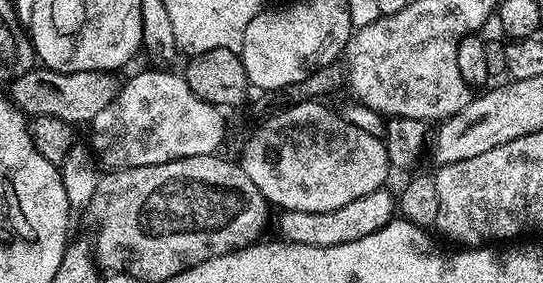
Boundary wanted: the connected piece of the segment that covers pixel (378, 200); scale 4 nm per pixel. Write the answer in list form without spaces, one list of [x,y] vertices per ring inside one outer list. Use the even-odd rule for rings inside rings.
[[[383,188],[381,190],[377,190],[376,192],[368,192],[368,196],[359,196],[357,200],[351,200],[348,204],[344,204],[344,208],[332,208],[332,212],[296,212],[295,210],[283,210],[281,213],[277,215],[278,218],[278,234],[283,243],[293,244],[295,246],[299,246],[300,244],[312,244],[312,248],[332,248],[336,244],[344,244],[348,245],[352,240],[360,240],[364,236],[368,236],[369,238],[372,236],[372,232],[380,232],[380,228],[384,228],[388,225],[389,222],[395,217],[396,214],[396,198],[392,193],[389,194],[389,189]]]

